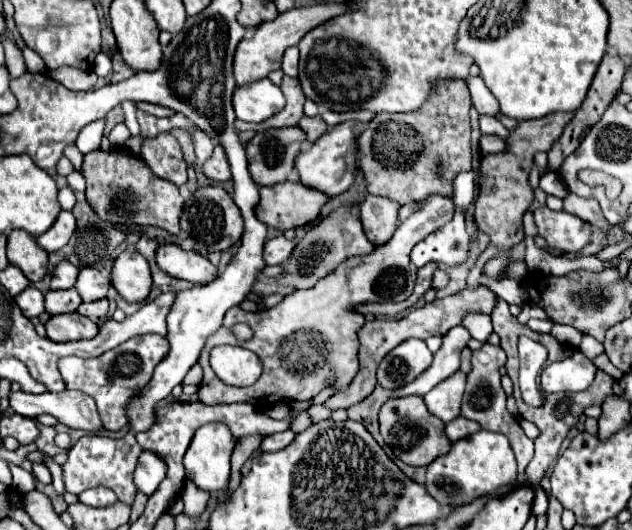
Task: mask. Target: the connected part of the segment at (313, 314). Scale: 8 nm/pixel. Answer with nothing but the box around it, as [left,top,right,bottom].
[198,196,454,410]

